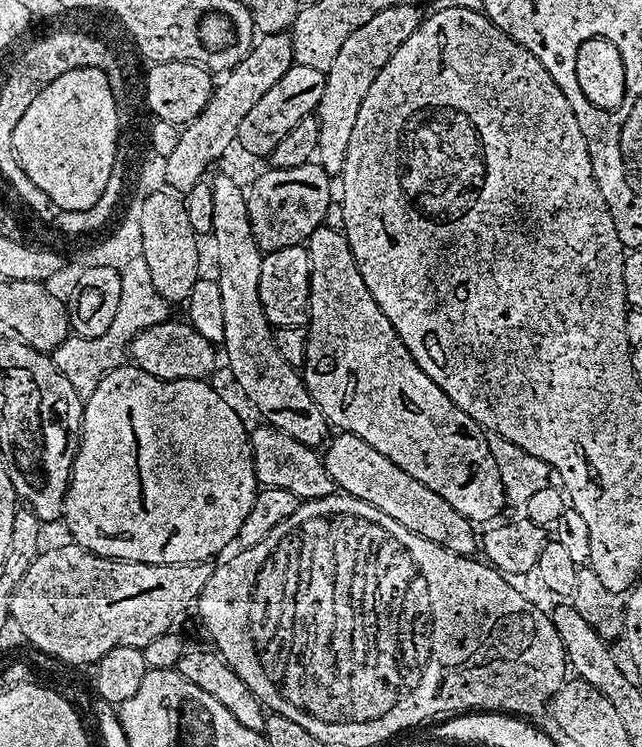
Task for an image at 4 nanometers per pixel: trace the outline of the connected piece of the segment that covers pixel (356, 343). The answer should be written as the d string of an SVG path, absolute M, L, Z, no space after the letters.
M328 227L316 228L314 234L310 234L306 241L308 250L308 319L302 353L302 365L304 364L302 375L308 393L312 395L314 402L320 407L322 414L333 429L349 432L363 438L367 444L374 446L374 450L378 450L378 454L386 454L386 458L390 458L390 462L394 462L394 466L406 470L406 474L410 474L410 478L418 478L418 482L422 482L422 486L430 486L430 490L434 490L434 494L446 498L446 502L450 502L450 506L454 506L454 510L458 510L458 514L462 514L467 520L473 522L479 522L479 520L495 521L497 519L495 516L503 508L506 508L506 501L502 490L502 480L498 478L498 468L494 466L494 456L490 454L490 446L484 429L474 422L474 418L470 418L470 414L466 414L461 408L454 406L454 402L450 402L448 395L420 369L418 362L414 362L410 350L406 350L402 338L398 338L390 318L386 318L386 314L382 314L382 310L378 306L378 302L374 302L366 282L362 282L362 274L354 262L354 254L350 250L343 231L339 227Z

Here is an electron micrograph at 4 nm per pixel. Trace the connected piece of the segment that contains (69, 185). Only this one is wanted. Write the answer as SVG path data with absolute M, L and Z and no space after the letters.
M75 68L58 78L54 78L26 106L26 114L18 122L16 133L16 157L30 174L30 182L38 190L50 196L51 201L64 211L84 210L98 202L109 181L111 167L114 166L117 144L121 143L122 133L118 126L118 112L112 93L112 81L101 68Z

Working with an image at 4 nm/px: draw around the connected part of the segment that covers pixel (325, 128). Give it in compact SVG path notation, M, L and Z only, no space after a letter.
M406 2L402 6L390 6L386 10L378 10L370 22L362 22L354 34L350 34L342 46L338 46L338 52L334 54L334 62L330 62L324 77L324 89L322 98L315 110L316 121L320 123L318 130L318 144L316 156L318 163L329 174L343 173L346 162L346 150L350 144L350 134L354 128L354 122L358 116L360 104L363 102L370 86L374 82L377 72L414 34L414 30L420 25L422 12Z

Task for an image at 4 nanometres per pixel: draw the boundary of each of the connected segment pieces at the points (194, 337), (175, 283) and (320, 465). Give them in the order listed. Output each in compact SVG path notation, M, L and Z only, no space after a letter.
M169 318L160 324L143 328L132 337L130 360L146 374L159 380L204 380L216 368L218 348L207 341L196 329L183 319Z
M153 190L142 202L141 234L142 252L146 267L150 270L150 282L154 282L154 290L162 294L162 298L169 302L184 302L190 294L198 276L197 250L194 247L196 231L190 226L190 218L186 218L186 206L183 199L175 191Z
M271 426L252 428L250 443L252 446L252 461L256 471L257 485L278 490L290 490L297 501L313 500L328 496L337 491L335 482L326 470L321 453L315 448L308 448L302 442L290 438L290 434L282 434L282 430Z

